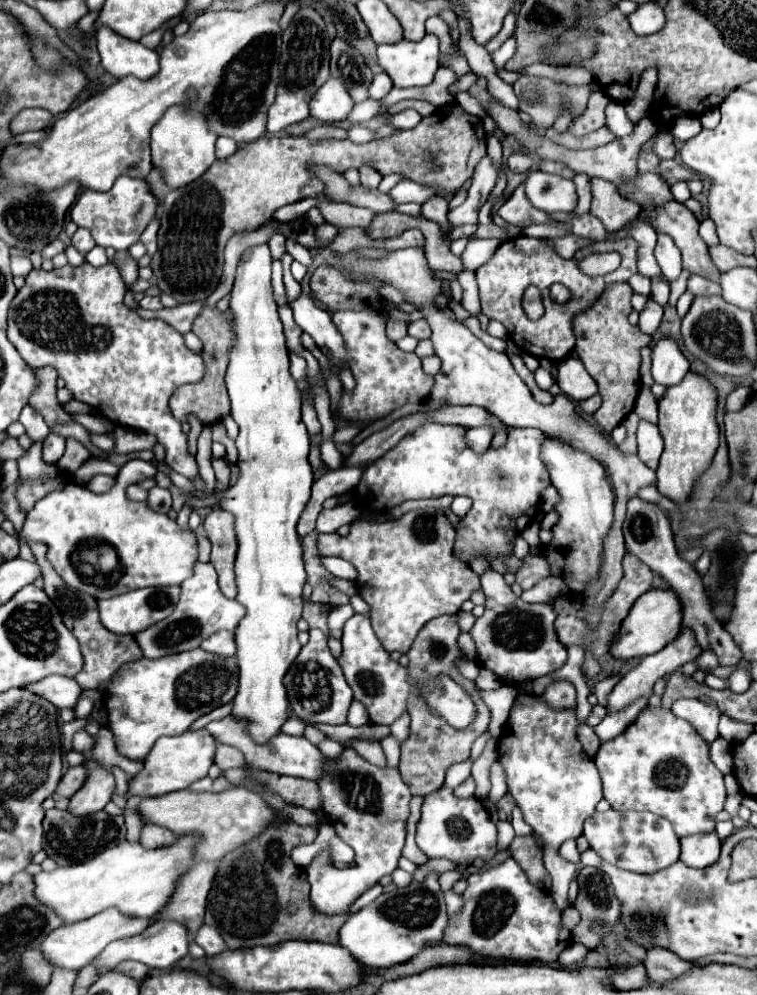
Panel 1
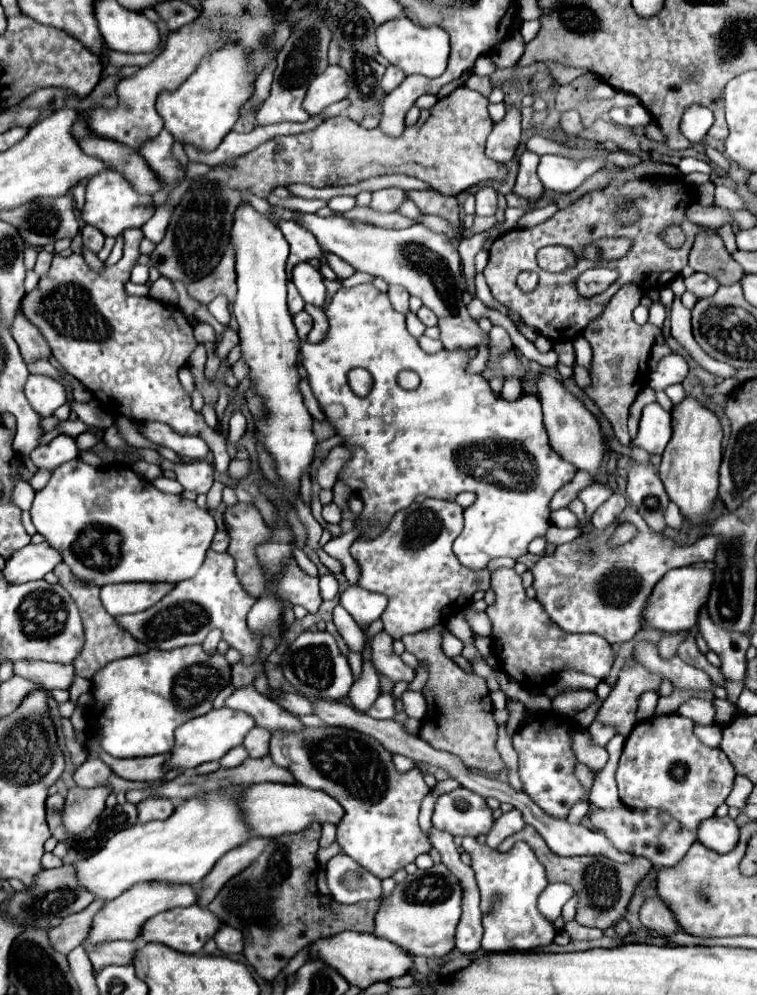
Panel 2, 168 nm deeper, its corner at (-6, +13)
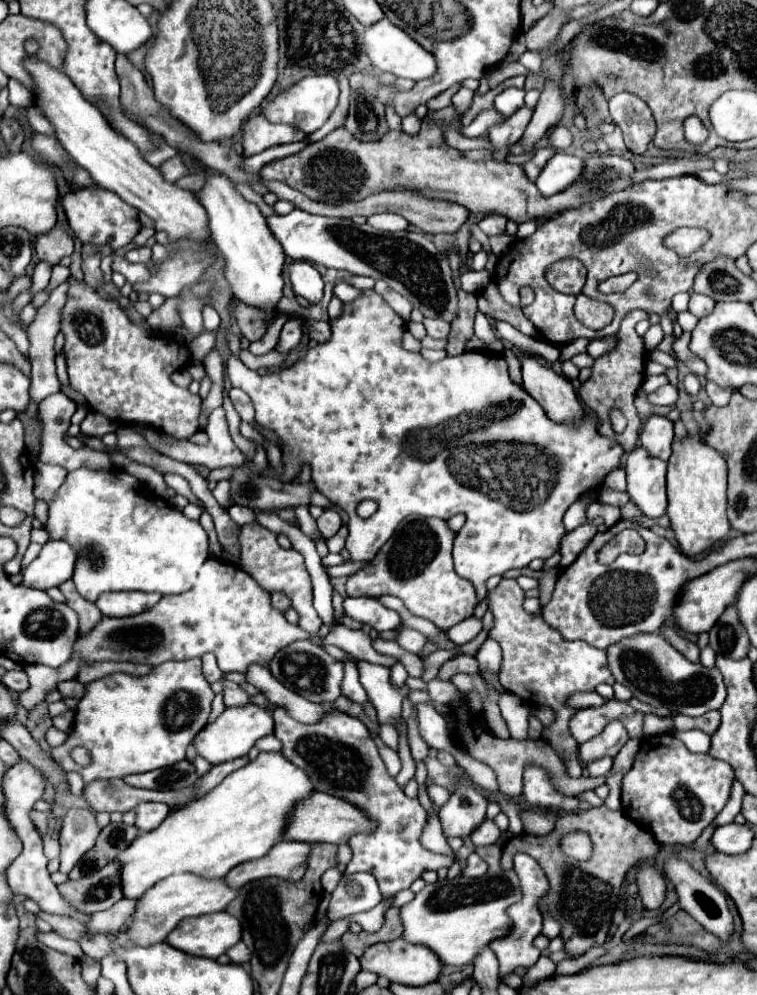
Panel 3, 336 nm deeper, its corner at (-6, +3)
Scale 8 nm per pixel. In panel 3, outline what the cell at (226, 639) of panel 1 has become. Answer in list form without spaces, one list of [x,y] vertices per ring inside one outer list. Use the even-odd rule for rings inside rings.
[[[205,653],[203,655],[203,675],[207,677],[209,683],[215,683],[223,675],[221,669],[217,667],[217,661],[215,661],[215,655],[213,653]]]

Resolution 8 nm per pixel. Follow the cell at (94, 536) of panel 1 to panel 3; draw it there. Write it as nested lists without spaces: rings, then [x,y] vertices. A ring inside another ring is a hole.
[[[81,467],[71,471],[49,505],[45,529],[49,539],[67,541],[77,553],[73,583],[87,601],[97,601],[97,597],[107,591],[183,593],[195,585],[199,567],[209,557],[209,539],[199,521],[185,517],[179,509],[121,469],[93,471]]]

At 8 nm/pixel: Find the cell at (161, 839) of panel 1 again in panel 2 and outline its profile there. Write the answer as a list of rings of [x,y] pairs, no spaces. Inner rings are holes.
[[[147,797],[143,799],[137,809],[139,809],[139,821],[147,823],[153,819],[167,819],[177,807],[175,799],[167,799],[167,797]]]

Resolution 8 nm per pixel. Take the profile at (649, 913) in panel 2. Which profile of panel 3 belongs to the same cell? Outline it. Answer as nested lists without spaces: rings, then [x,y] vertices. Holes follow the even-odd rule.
[[[643,865],[637,873],[637,885],[639,895],[643,899],[643,907],[647,911],[655,911],[665,901],[665,879],[661,873],[657,873],[653,867]]]

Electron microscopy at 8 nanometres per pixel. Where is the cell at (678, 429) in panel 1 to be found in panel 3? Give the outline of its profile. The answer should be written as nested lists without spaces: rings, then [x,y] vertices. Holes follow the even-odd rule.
[[[685,435],[673,441],[673,455],[667,463],[667,515],[675,531],[679,549],[693,557],[709,549],[715,541],[725,539],[729,533],[727,521],[727,463],[725,459],[709,447],[699,435]]]

